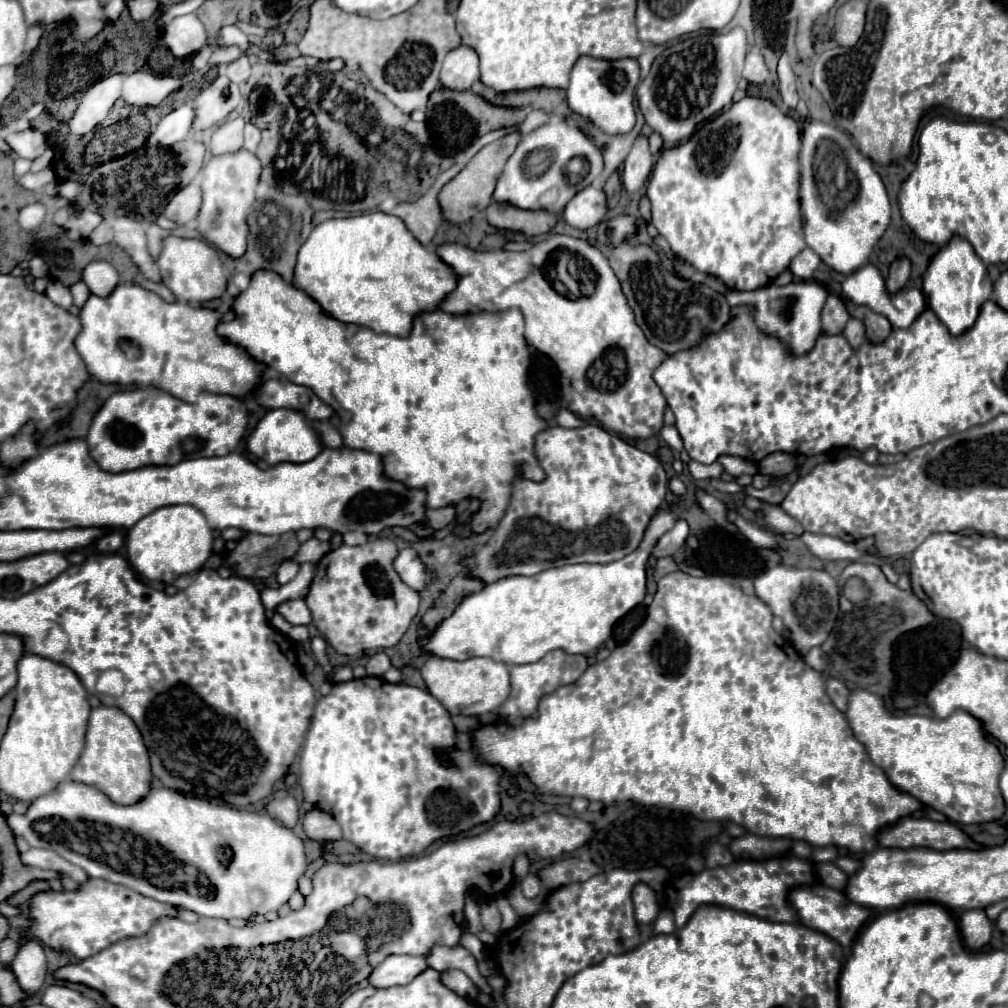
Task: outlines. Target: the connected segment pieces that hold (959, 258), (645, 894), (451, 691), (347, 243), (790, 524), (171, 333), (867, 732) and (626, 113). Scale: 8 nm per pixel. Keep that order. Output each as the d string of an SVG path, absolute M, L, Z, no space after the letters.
M955 235L933 259L923 275L923 293L927 297L933 313L947 325L953 335L967 331L979 313L979 307L991 299L993 283L987 273L987 267L977 259L973 247L969 247L967 239Z
M637 883L633 887L633 907L635 907L635 919L639 923L653 923L653 919L657 917L659 905L657 905L655 893L649 885Z
M429 657L421 667L421 675L429 687L429 693L441 701L451 715L487 715L505 703L511 691L509 665L497 663L485 657L473 657L467 661L451 661Z
M367 213L349 219L329 219L319 223L301 245L295 263L293 285L319 303L323 313L341 321L369 327L377 333L405 337L411 321L421 311L433 311L457 285L455 273L429 249L425 249L405 227L405 223L387 213Z
M763 505L763 513L765 513L765 521L769 523L769 527L779 533L779 535L785 535L785 533L791 533L791 535L797 535L801 537L805 533L803 525L797 523L797 519L789 517L781 507L777 505Z
M119 283L109 297L89 295L87 303L79 311L79 321L81 333L75 339L75 347L85 361L90 379L100 383L151 385L193 403L203 393L221 393L247 399L261 381L255 361L245 351L239 351L229 341L217 337L217 311L191 307L185 303L165 303L157 293L147 291L137 283Z
M865 689L853 691L849 697L849 709L845 713L857 741L867 747L871 761L883 769L887 779L903 793L913 795L923 805L933 807L943 813L953 823L985 823L995 821L1005 813L1005 803L999 791L999 775L1003 771L1003 755L997 745L989 743L983 735L981 723L965 711L955 711L947 719L931 719L921 715L905 715L895 717L883 709L883 699Z
M583 55L571 69L571 83L567 87L569 107L589 119L595 127L599 127L607 135L623 135L629 133L635 125L635 107L633 93L639 83L639 63L635 59L595 59Z

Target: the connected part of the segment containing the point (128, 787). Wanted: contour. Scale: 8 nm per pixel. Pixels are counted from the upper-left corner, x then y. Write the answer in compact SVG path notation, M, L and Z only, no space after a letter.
M95 707L89 717L85 749L69 777L73 781L101 789L111 801L119 805L131 805L143 799L149 791L149 781L153 775L147 747L133 719L129 719L129 715L125 715L119 707Z

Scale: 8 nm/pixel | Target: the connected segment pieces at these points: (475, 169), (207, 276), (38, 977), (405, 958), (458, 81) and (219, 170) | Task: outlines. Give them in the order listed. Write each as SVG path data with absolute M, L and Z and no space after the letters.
M515 131L511 135L505 135L489 145L485 145L471 161L469 165L455 177L451 179L439 193L439 203L441 203L441 209L443 209L443 215L451 221L451 223L467 223L471 221L477 213L485 211L491 201L493 201L493 191L495 191L495 185L497 185L497 179L501 177L501 171L509 159L509 155L513 155L517 143L521 141L521 133Z
M169 235L163 241L163 249L157 259L163 283L175 293L177 299L185 303L203 303L223 295L227 287L227 277L217 251L203 239L183 239Z
M21 939L19 953L11 967L21 991L27 997L33 997L41 991L47 963L45 963L45 951L43 945L35 939Z
M389 955L381 965L377 965L369 977L369 983L377 989L395 987L411 983L421 971L429 969L425 957L413 955Z
M459 45L447 53L441 67L441 85L465 91L479 79L479 55L469 45Z
M239 149L235 153L215 155L211 157L201 171L201 189L203 189L203 205L197 217L197 229L207 237L209 243L217 245L231 257L241 257L247 247L247 223L245 217L255 201L255 187L259 181L261 165L259 159Z

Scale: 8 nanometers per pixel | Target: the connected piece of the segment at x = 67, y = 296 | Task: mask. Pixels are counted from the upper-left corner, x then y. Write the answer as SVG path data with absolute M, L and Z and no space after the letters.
M51 279L51 281L49 281L49 285L47 285L45 295L47 295L55 305L59 305L59 307L63 307L63 309L69 309L69 307L73 305L71 291L69 291L69 287L67 287L67 285L63 285L61 281Z

